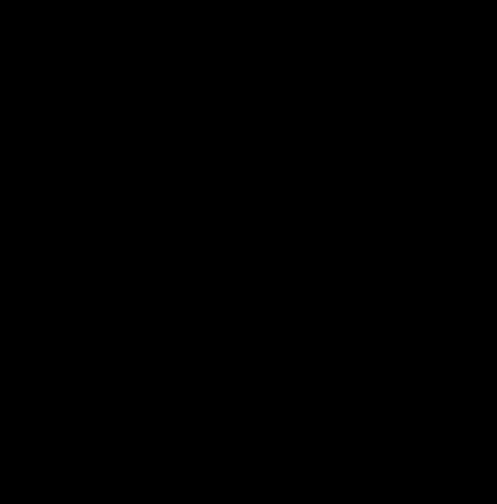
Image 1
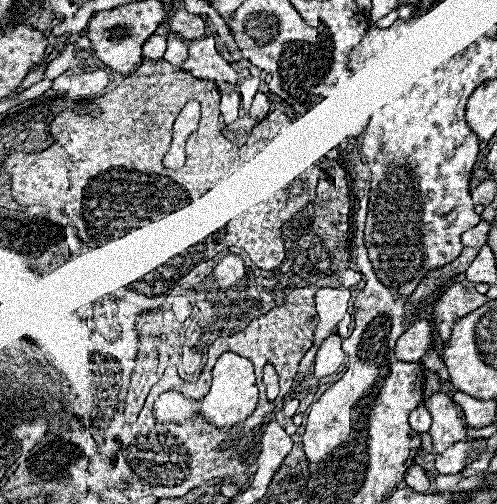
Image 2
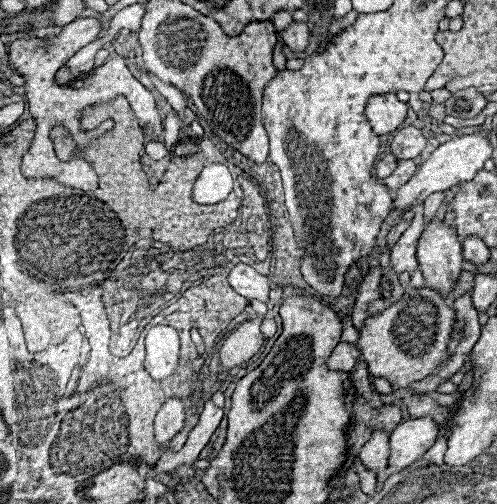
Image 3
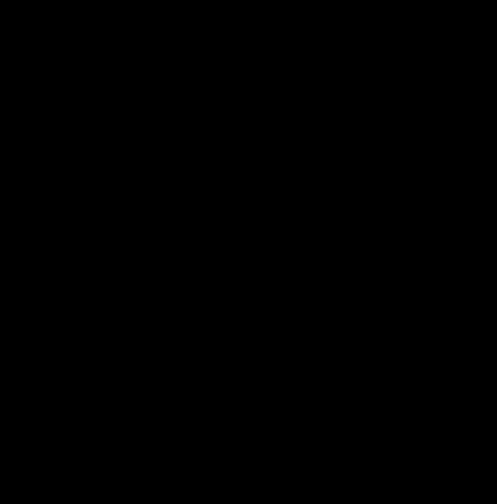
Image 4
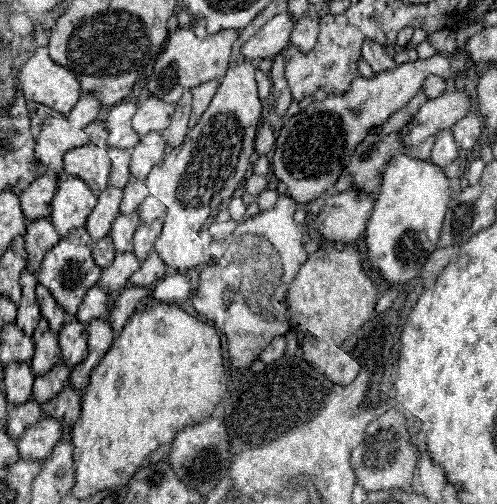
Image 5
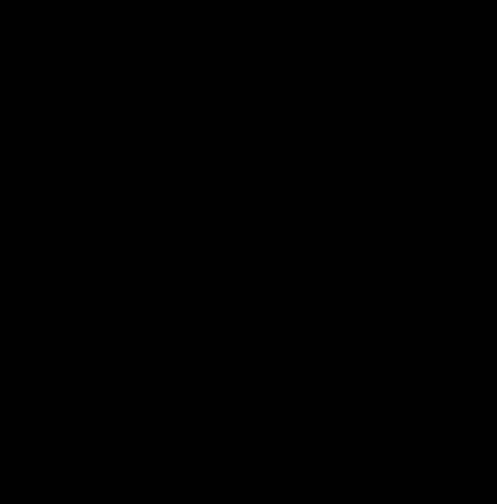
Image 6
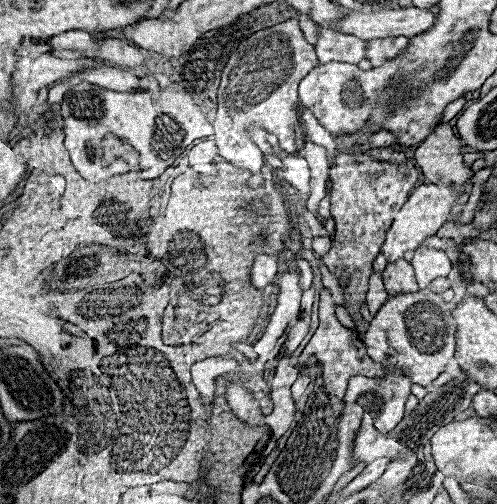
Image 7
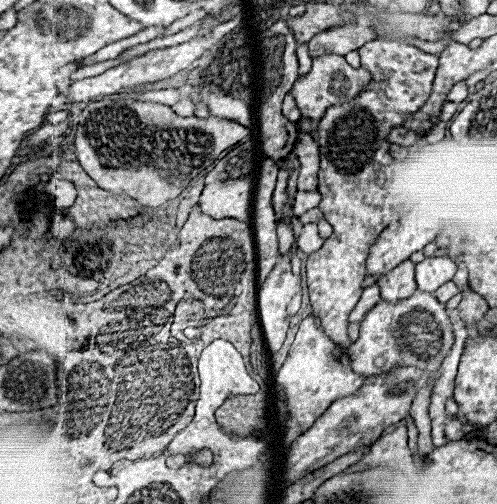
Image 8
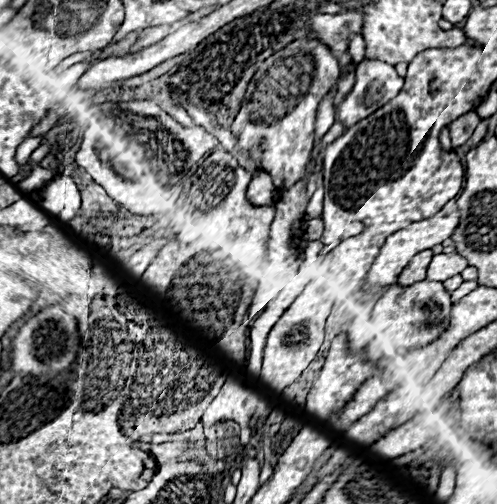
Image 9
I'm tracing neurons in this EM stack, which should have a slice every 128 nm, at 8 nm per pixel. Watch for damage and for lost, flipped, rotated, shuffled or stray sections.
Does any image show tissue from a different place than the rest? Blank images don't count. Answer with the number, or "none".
5

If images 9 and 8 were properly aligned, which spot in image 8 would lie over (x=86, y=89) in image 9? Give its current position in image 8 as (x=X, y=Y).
(x=94, y=93)

